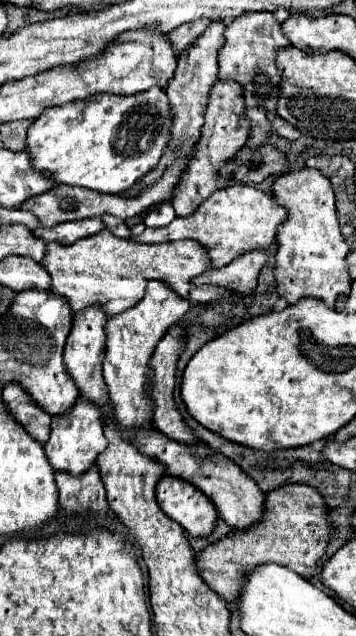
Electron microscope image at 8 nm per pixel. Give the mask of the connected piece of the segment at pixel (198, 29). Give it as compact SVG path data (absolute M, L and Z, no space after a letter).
M195 19L195 21L191 21L191 23L185 23L185 25L177 27L177 29L173 29L173 31L171 31L171 41L173 41L177 53L181 53L191 41L195 41L195 37L197 37L199 33L203 33L203 29L205 29L209 23L213 23L213 21L219 21L219 19Z

